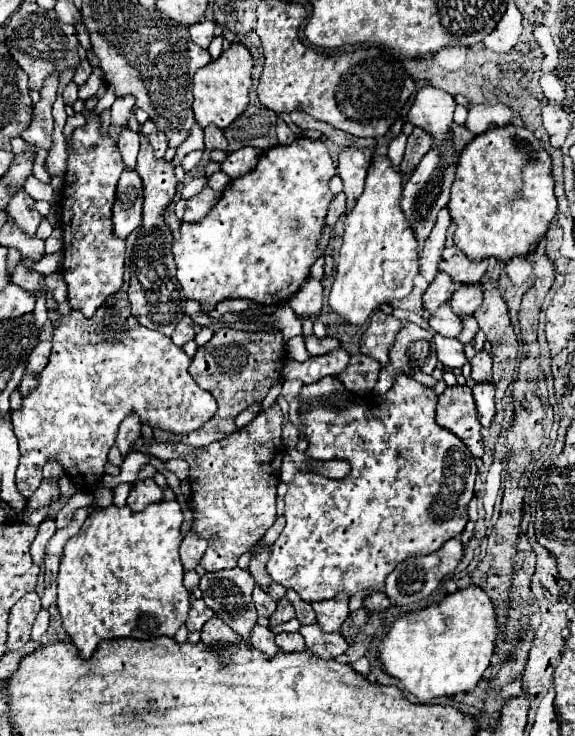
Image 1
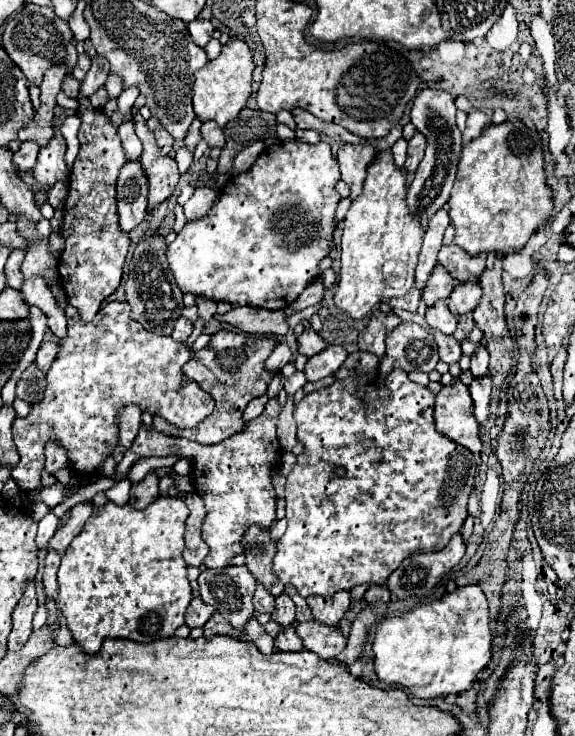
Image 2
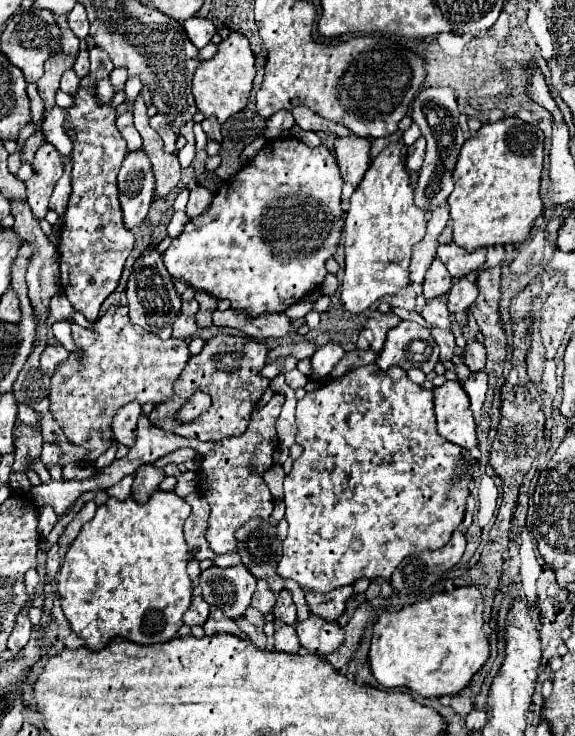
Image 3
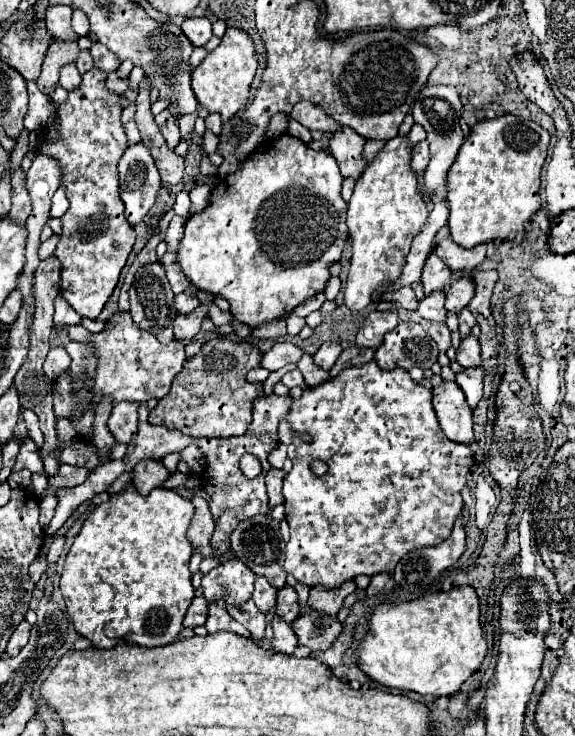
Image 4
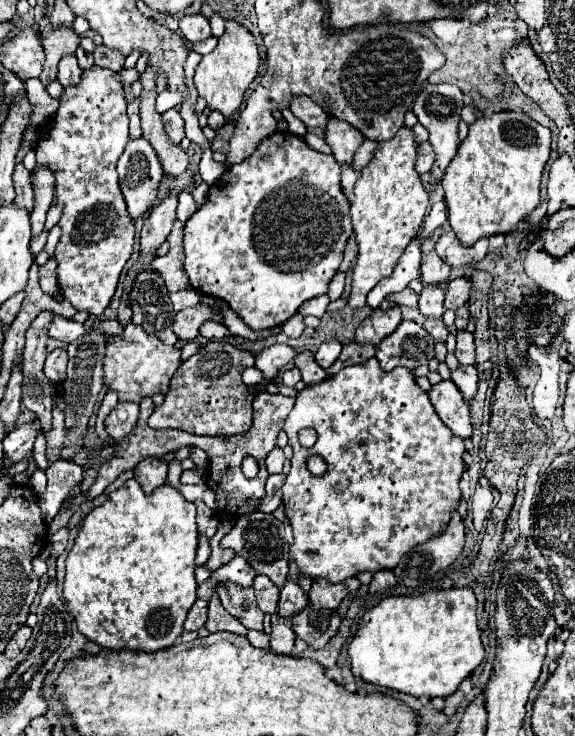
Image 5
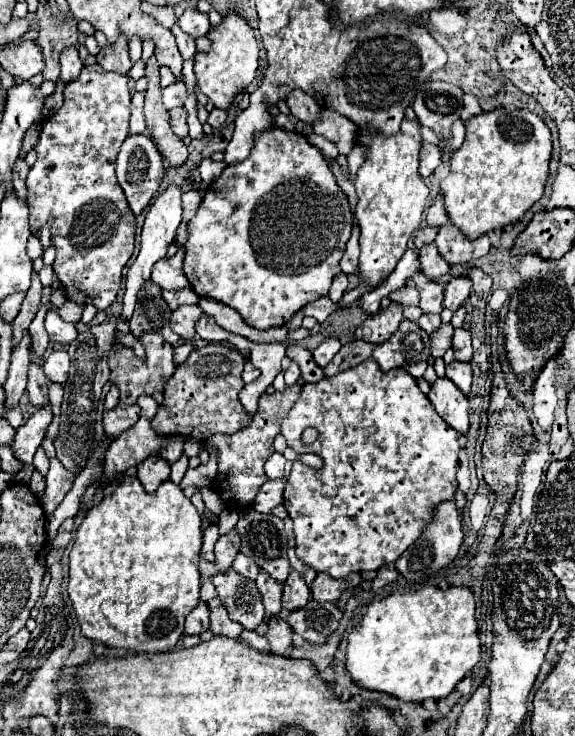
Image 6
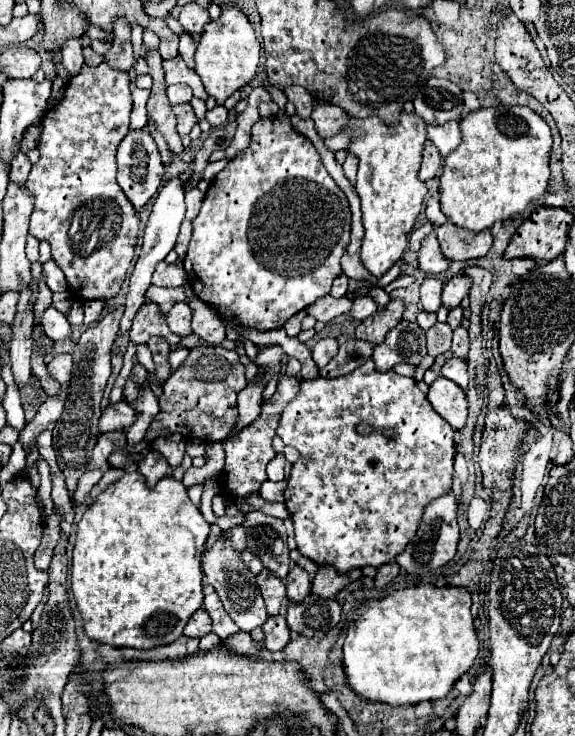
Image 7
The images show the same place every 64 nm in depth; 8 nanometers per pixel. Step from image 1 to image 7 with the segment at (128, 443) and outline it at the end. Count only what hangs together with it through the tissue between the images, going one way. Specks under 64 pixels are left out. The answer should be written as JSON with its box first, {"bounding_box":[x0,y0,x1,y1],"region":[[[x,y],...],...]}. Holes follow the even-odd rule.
{"bounding_box":[100,400,136,432],"region":[[[120,400],[116,404],[106,406],[100,418],[100,432],[110,432],[110,430],[124,430],[130,428],[136,420],[136,412],[130,408],[128,402]]]}

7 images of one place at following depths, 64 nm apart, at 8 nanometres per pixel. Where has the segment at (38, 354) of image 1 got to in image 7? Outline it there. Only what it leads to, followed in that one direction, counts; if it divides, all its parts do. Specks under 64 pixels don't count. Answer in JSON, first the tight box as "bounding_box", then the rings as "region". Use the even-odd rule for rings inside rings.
{"bounding_box":[48,354,74,386],"region":[[[58,354],[50,360],[48,364],[48,372],[62,384],[68,386],[70,378],[72,378],[72,368],[74,368],[74,360],[70,354]]]}

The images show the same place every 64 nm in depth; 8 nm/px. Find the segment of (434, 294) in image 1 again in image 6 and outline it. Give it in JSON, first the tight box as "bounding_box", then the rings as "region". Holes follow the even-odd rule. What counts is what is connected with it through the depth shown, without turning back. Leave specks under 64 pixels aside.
{"bounding_box":[420,244,450,280],"region":[[[428,244],[420,250],[420,270],[428,280],[436,280],[448,274],[450,264],[440,256],[436,244]]]}

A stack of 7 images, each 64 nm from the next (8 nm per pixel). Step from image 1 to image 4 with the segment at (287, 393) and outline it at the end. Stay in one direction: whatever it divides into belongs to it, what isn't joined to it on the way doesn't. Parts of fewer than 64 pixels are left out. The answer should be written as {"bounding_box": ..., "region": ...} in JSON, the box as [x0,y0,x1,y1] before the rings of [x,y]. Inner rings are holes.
{"bounding_box":[282,368,304,388],"region":[[[296,368],[296,370],[290,370],[284,374],[282,378],[282,384],[288,386],[288,388],[294,388],[294,386],[304,386],[304,378],[302,378],[302,372]]]}

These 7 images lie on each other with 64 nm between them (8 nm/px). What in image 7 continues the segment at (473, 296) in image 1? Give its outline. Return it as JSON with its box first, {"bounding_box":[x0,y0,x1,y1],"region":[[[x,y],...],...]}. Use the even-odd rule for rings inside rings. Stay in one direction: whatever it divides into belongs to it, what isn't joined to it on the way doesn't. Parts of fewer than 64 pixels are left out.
{"bounding_box":[442,274,472,310],"region":[[[464,274],[450,278],[450,280],[444,284],[444,290],[442,290],[442,306],[448,308],[448,310],[460,306],[460,302],[468,296],[470,284],[472,284],[472,282],[470,282],[468,276],[464,276]]]}

